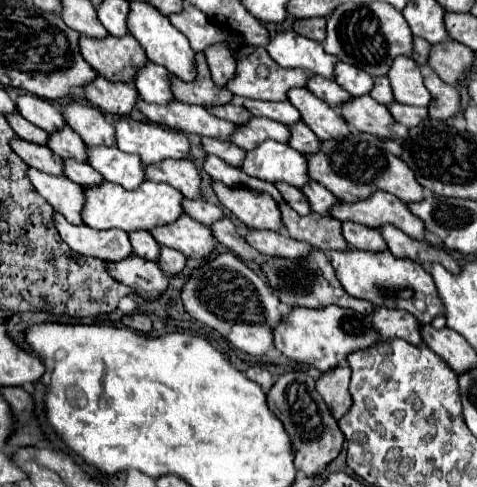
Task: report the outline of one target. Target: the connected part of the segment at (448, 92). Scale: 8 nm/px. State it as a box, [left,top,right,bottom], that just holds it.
[424,73,460,121]

